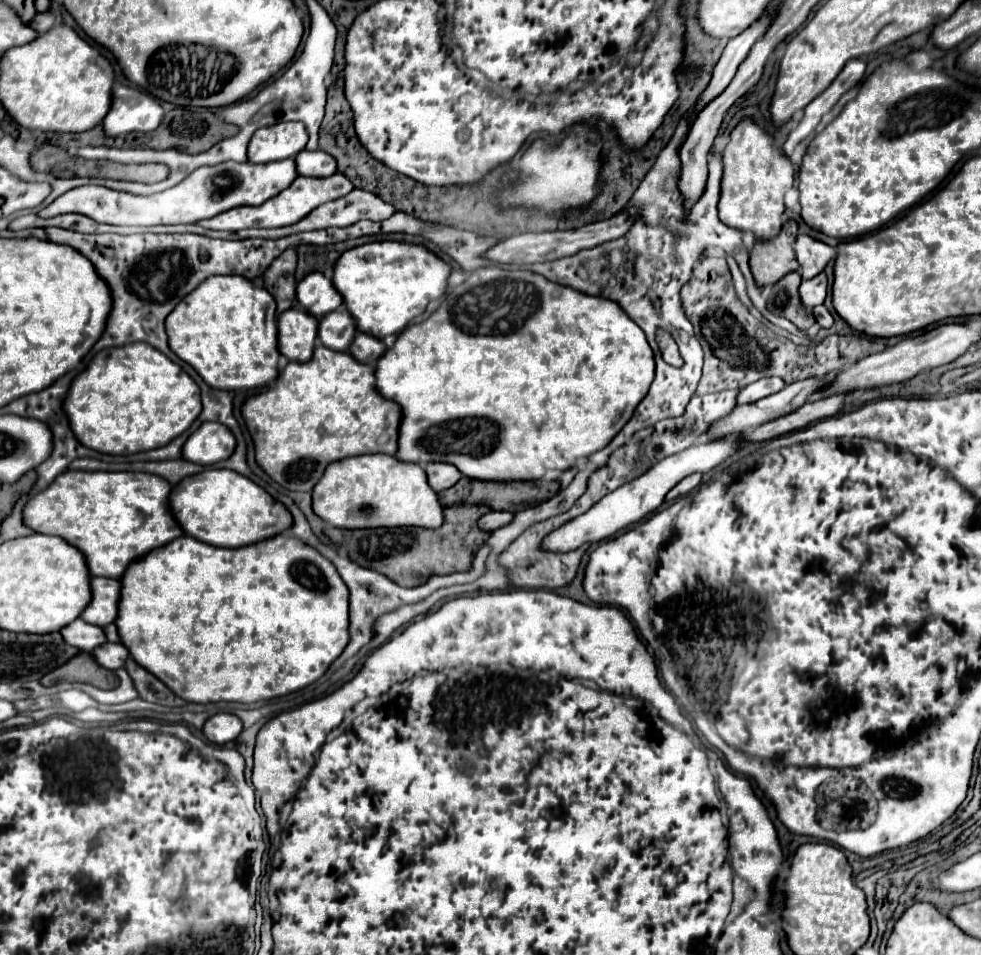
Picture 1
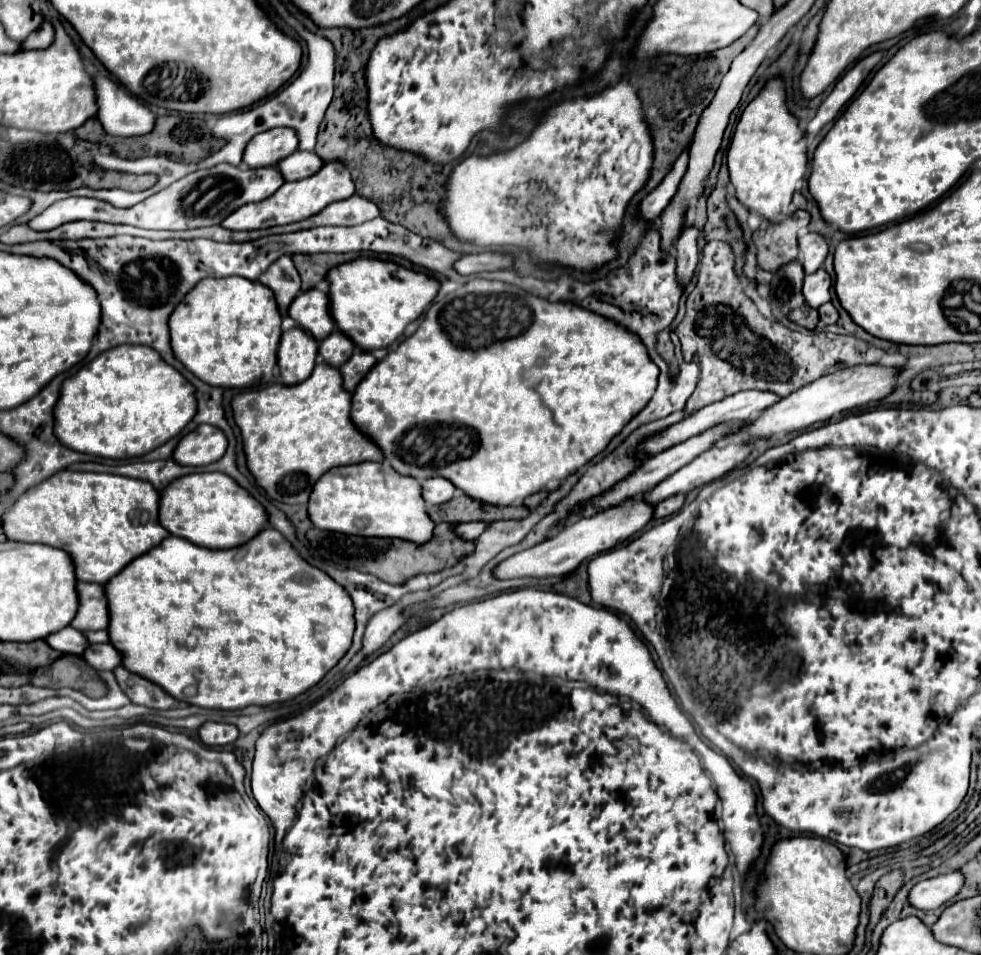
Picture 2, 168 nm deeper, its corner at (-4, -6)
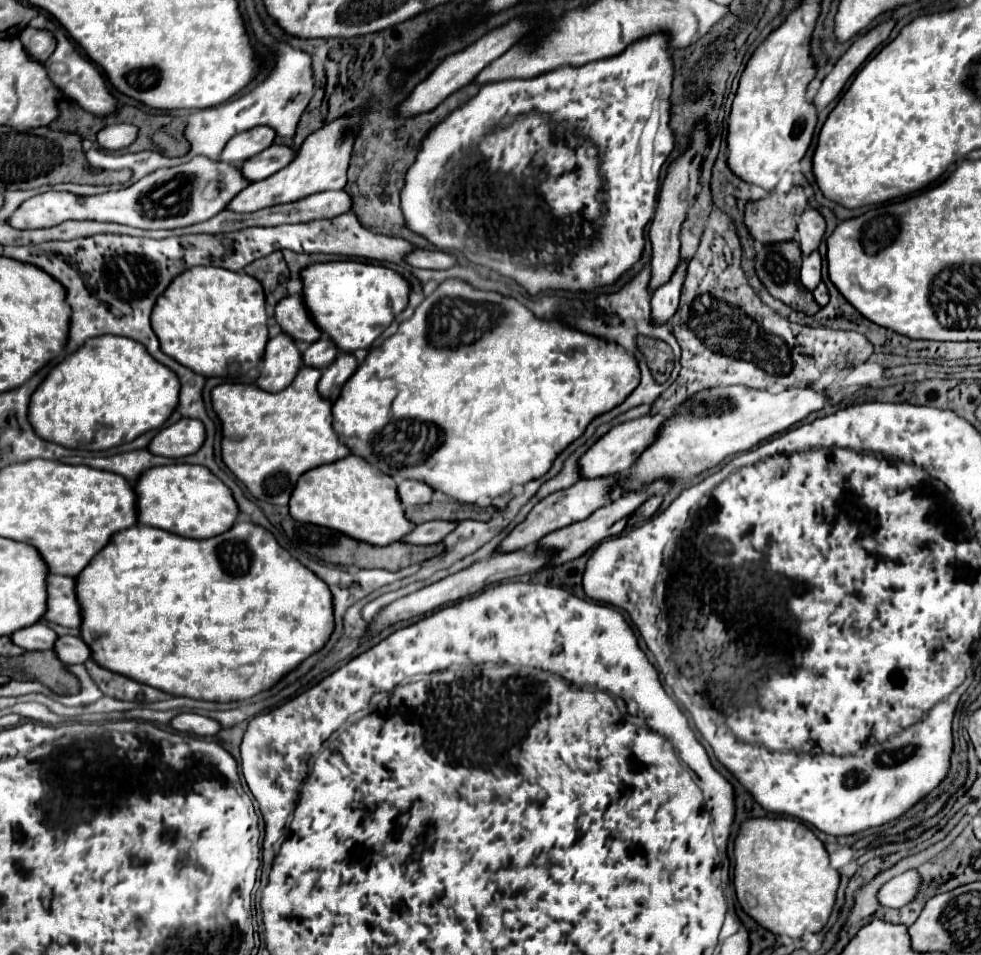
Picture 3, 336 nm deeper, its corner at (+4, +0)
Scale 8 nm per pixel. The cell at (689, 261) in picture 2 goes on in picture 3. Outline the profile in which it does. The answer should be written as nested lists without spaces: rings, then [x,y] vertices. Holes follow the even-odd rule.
[[[680,263],[678,271],[674,271],[674,279],[670,279],[670,283],[666,283],[666,287],[660,287],[658,291],[654,291],[654,295],[652,295],[652,315],[650,315],[652,325],[664,325],[676,313],[684,275],[686,275],[686,263]]]

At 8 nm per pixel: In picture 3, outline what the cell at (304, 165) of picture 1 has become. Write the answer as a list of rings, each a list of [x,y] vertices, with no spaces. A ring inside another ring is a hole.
[[[274,143],[268,149],[260,151],[258,155],[242,161],[240,171],[242,171],[242,177],[250,183],[262,181],[262,179],[274,175],[276,171],[280,171],[282,167],[286,167],[286,163],[290,163],[292,157],[294,157],[294,151],[290,147]]]

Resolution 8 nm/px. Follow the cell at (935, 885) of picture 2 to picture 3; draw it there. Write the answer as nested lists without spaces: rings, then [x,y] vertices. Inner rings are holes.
[[[906,871],[902,875],[886,881],[878,889],[876,899],[878,899],[878,903],[882,907],[894,907],[894,909],[898,909],[898,907],[910,903],[916,897],[918,883],[920,883],[918,873],[916,871]]]

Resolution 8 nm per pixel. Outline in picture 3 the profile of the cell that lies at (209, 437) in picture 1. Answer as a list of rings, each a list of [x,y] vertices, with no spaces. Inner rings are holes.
[[[180,419],[164,427],[148,445],[148,451],[162,457],[186,457],[204,443],[204,425],[198,419]]]

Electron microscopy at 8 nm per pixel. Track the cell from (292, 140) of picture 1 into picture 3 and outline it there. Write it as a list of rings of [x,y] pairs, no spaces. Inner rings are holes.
[[[254,127],[254,129],[242,131],[234,135],[230,143],[226,143],[220,155],[220,161],[238,165],[242,159],[250,159],[252,155],[258,155],[262,149],[270,147],[274,143],[274,137],[276,137],[274,129],[270,127]]]

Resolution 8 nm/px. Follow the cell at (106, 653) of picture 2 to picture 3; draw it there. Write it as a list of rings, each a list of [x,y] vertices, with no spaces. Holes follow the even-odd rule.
[[[62,635],[54,643],[54,653],[64,665],[74,665],[74,663],[84,663],[90,659],[88,647],[82,643],[80,637],[72,635]]]

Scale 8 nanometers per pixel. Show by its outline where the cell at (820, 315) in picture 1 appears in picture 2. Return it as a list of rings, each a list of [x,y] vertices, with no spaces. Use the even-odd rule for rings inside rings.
[[[832,303],[822,305],[822,307],[818,309],[818,313],[820,313],[820,321],[822,321],[822,323],[826,323],[826,325],[834,325],[834,323],[838,321],[838,311],[834,309],[834,305],[832,305]]]

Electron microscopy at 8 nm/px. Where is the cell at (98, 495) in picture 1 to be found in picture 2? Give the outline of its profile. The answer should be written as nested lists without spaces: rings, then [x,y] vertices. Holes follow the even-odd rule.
[[[64,469],[18,497],[2,521],[10,541],[46,543],[70,553],[78,581],[108,583],[130,561],[170,537],[158,523],[158,507],[160,493],[148,481]]]

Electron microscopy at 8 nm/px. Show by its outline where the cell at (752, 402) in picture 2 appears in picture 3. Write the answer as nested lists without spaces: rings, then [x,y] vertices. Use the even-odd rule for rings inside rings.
[[[646,415],[646,417],[634,419],[634,421],[614,425],[578,459],[580,477],[598,479],[598,477],[610,477],[616,473],[624,473],[626,469],[630,469],[630,463],[634,463],[634,459],[638,459],[638,455],[642,453],[642,447],[646,447],[646,443],[650,443],[650,439],[654,439],[654,431],[658,431],[658,423],[662,423],[662,419],[666,419],[666,415]]]

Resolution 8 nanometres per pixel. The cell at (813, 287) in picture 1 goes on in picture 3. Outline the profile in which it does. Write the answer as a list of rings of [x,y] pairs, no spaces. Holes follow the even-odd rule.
[[[812,251],[812,255],[806,255],[800,269],[800,281],[808,291],[814,291],[814,287],[820,283],[820,253]]]

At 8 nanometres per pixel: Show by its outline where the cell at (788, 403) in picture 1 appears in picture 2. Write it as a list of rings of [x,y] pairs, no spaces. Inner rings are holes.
[[[722,423],[722,425],[714,425],[712,429],[706,429],[704,433],[700,435],[694,435],[678,445],[674,445],[672,449],[666,449],[666,451],[660,451],[656,453],[654,457],[650,457],[650,461],[646,461],[646,465],[642,465],[642,469],[638,469],[638,473],[634,473],[634,477],[630,477],[630,481],[624,481],[622,485],[618,485],[618,489],[614,489],[614,493],[606,493],[606,497],[598,497],[598,501],[594,501],[594,507],[596,509],[604,509],[604,507],[610,507],[610,505],[618,505],[622,501],[626,501],[628,497],[634,497],[634,495],[642,495],[646,491],[652,491],[660,481],[664,481],[666,477],[670,477],[672,473],[676,473],[678,469],[682,469],[684,465],[692,463],[700,453],[712,449],[712,447],[718,447],[722,445],[730,435],[734,435],[736,431],[742,429],[742,423]]]

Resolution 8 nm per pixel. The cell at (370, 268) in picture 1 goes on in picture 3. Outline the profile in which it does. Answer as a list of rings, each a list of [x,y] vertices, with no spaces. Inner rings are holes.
[[[358,261],[318,263],[302,269],[302,299],[316,327],[326,333],[340,351],[368,349],[396,315],[406,309],[410,285],[402,275],[380,265]]]

